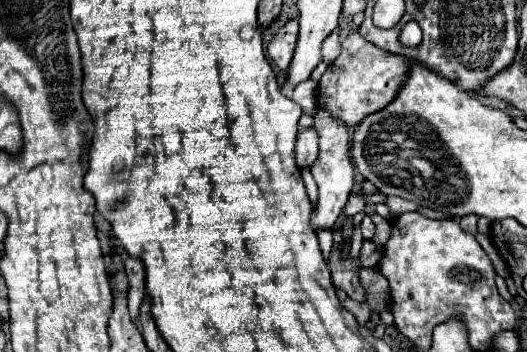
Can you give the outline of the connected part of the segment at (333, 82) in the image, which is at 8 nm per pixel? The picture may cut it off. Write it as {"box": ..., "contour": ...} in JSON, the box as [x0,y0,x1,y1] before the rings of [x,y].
{"box":[317,33,407,127],"contour":[[[351,33],[343,41],[341,55],[327,67],[319,81],[317,103],[321,109],[329,111],[333,117],[343,121],[347,127],[357,125],[369,113],[383,109],[393,101],[397,89],[407,75],[407,59],[379,49],[377,45],[365,41],[359,33]]]}

